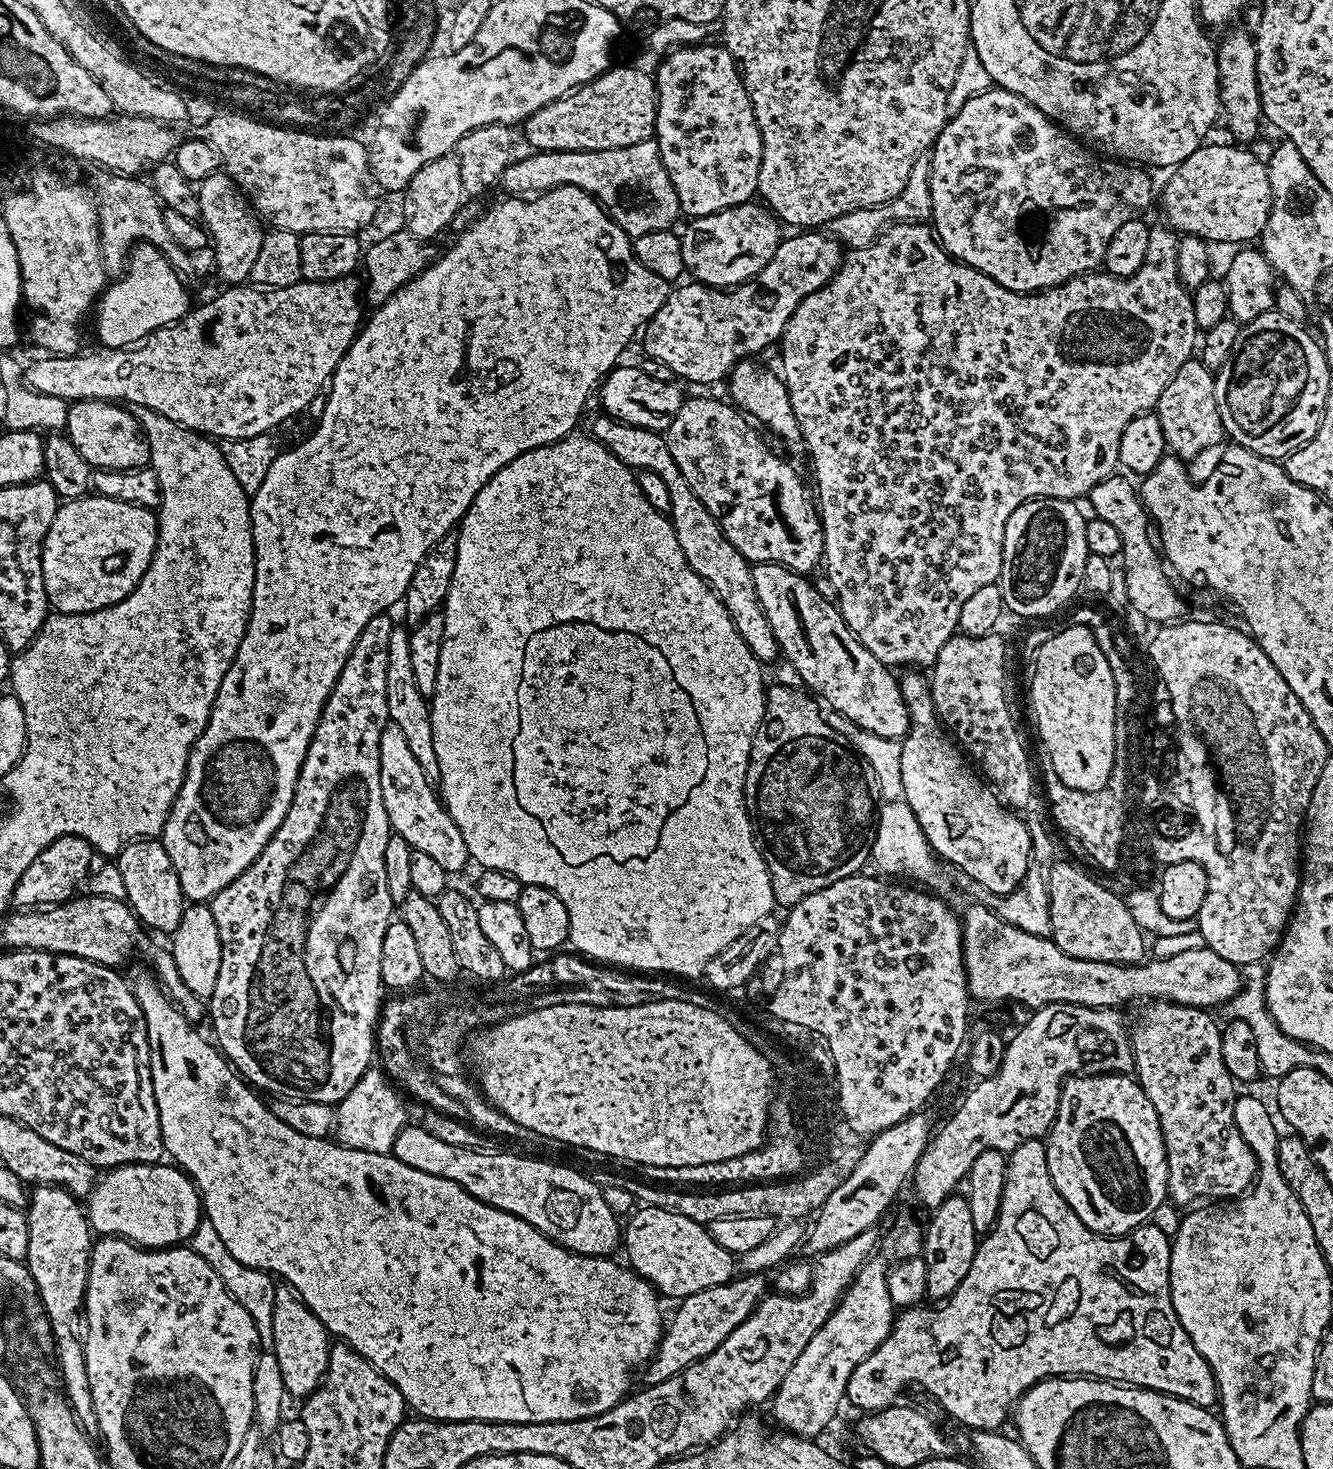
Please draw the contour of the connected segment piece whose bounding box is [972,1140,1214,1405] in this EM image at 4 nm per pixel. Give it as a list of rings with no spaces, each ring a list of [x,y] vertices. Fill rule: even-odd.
[[[1024,1140],[1010,1153],[1008,1176],[1014,1178],[1014,1176],[1021,1175],[1020,1180],[1016,1188],[1005,1187],[1000,1215],[997,1216],[994,1227],[985,1233],[986,1238],[983,1237],[979,1241],[975,1252],[972,1269],[978,1276],[986,1276],[986,1342],[994,1342],[994,1348],[988,1352],[972,1352],[972,1356],[988,1356],[988,1380],[996,1380],[996,1388],[1012,1388],[1014,1397],[1010,1398],[1012,1405],[1015,1405],[1029,1389],[1035,1387],[1041,1380],[1077,1376],[1114,1382],[1119,1379],[1120,1368],[1126,1369],[1122,1374],[1123,1378],[1121,1377],[1125,1385],[1147,1388],[1150,1384],[1156,1384],[1153,1392],[1163,1392],[1164,1395],[1176,1396],[1179,1400],[1203,1401],[1204,1384],[1213,1383],[1213,1371],[1186,1334],[1172,1305],[1172,1291],[1168,1281],[1170,1254],[1172,1253],[1169,1233],[1164,1233],[1156,1222],[1141,1224],[1144,1232],[1136,1228],[1126,1236],[1108,1237],[1100,1235],[1099,1232],[1091,1232],[1078,1218],[1078,1214],[1074,1214],[1074,1210],[1065,1202],[1062,1194],[1058,1194],[1054,1182],[1049,1180],[1047,1151],[1040,1150],[1036,1153],[1036,1147],[1038,1147],[1037,1141]]]

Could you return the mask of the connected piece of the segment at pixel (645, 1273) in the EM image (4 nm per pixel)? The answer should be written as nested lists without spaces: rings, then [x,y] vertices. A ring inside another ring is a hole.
[[[651,1206],[633,1211],[628,1222],[622,1232],[622,1248],[628,1251],[627,1263],[637,1276],[648,1280],[657,1293],[683,1298],[733,1279],[737,1261],[735,1264],[731,1255],[716,1247],[716,1240],[705,1225],[668,1208]]]

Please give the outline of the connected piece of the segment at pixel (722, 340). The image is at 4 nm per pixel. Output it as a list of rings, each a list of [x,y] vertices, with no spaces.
[[[806,230],[801,234],[794,234],[796,236],[790,240],[785,239],[772,261],[757,276],[731,290],[709,288],[707,284],[699,282],[676,286],[681,288],[673,287],[666,302],[658,306],[658,310],[642,329],[646,350],[644,352],[668,366],[681,381],[716,384],[723,376],[725,379],[739,361],[755,357],[755,352],[762,351],[767,344],[775,345],[783,337],[784,328],[790,322],[794,310],[798,310],[798,306],[804,301],[804,297],[814,294],[819,288],[825,288],[836,277],[836,272],[846,259],[846,252],[839,240],[828,234],[823,236],[822,233],[820,230]]]

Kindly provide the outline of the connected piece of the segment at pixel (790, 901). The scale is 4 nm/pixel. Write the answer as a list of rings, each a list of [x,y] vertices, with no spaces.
[[[773,683],[767,689],[764,702],[764,720],[760,723],[760,729],[754,734],[752,749],[748,755],[748,769],[746,770],[746,782],[744,783],[744,801],[748,807],[748,814],[752,818],[752,827],[758,837],[764,860],[768,863],[768,870],[772,874],[773,901],[779,907],[781,904],[781,909],[784,910],[792,908],[810,894],[814,894],[842,878],[850,878],[863,873],[865,871],[864,863],[869,863],[872,860],[872,847],[876,841],[878,803],[876,804],[877,797],[874,795],[874,777],[864,757],[851,744],[846,742],[845,733],[843,731],[840,733],[838,729],[831,728],[824,721],[824,716],[820,713],[819,707],[821,708],[821,705],[803,687],[791,688],[790,686]]]

